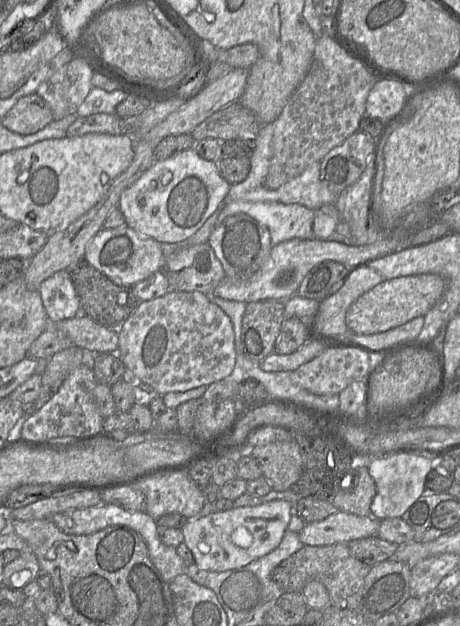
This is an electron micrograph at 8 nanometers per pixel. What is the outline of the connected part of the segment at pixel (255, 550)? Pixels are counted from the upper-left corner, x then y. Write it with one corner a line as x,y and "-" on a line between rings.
281,499
258,506
234,507
228,511
188,518
181,529
185,545
194,556
194,563
208,572
223,572
244,567
280,544
293,515
293,505

